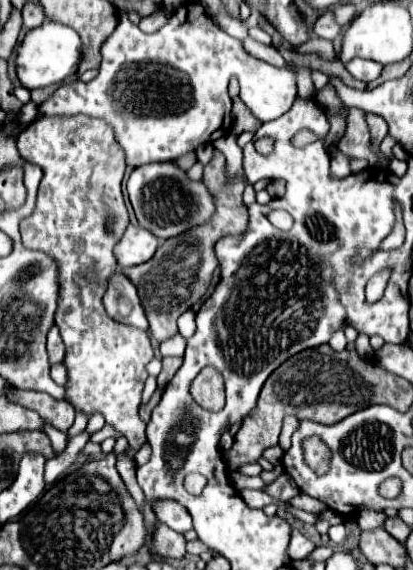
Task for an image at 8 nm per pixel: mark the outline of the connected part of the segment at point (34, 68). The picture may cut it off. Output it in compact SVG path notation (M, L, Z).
M45 19L41 27L31 29L25 35L21 47L17 49L17 77L21 85L27 87L29 91L47 87L77 73L79 61L81 61L81 39L77 31L69 29L67 25Z

